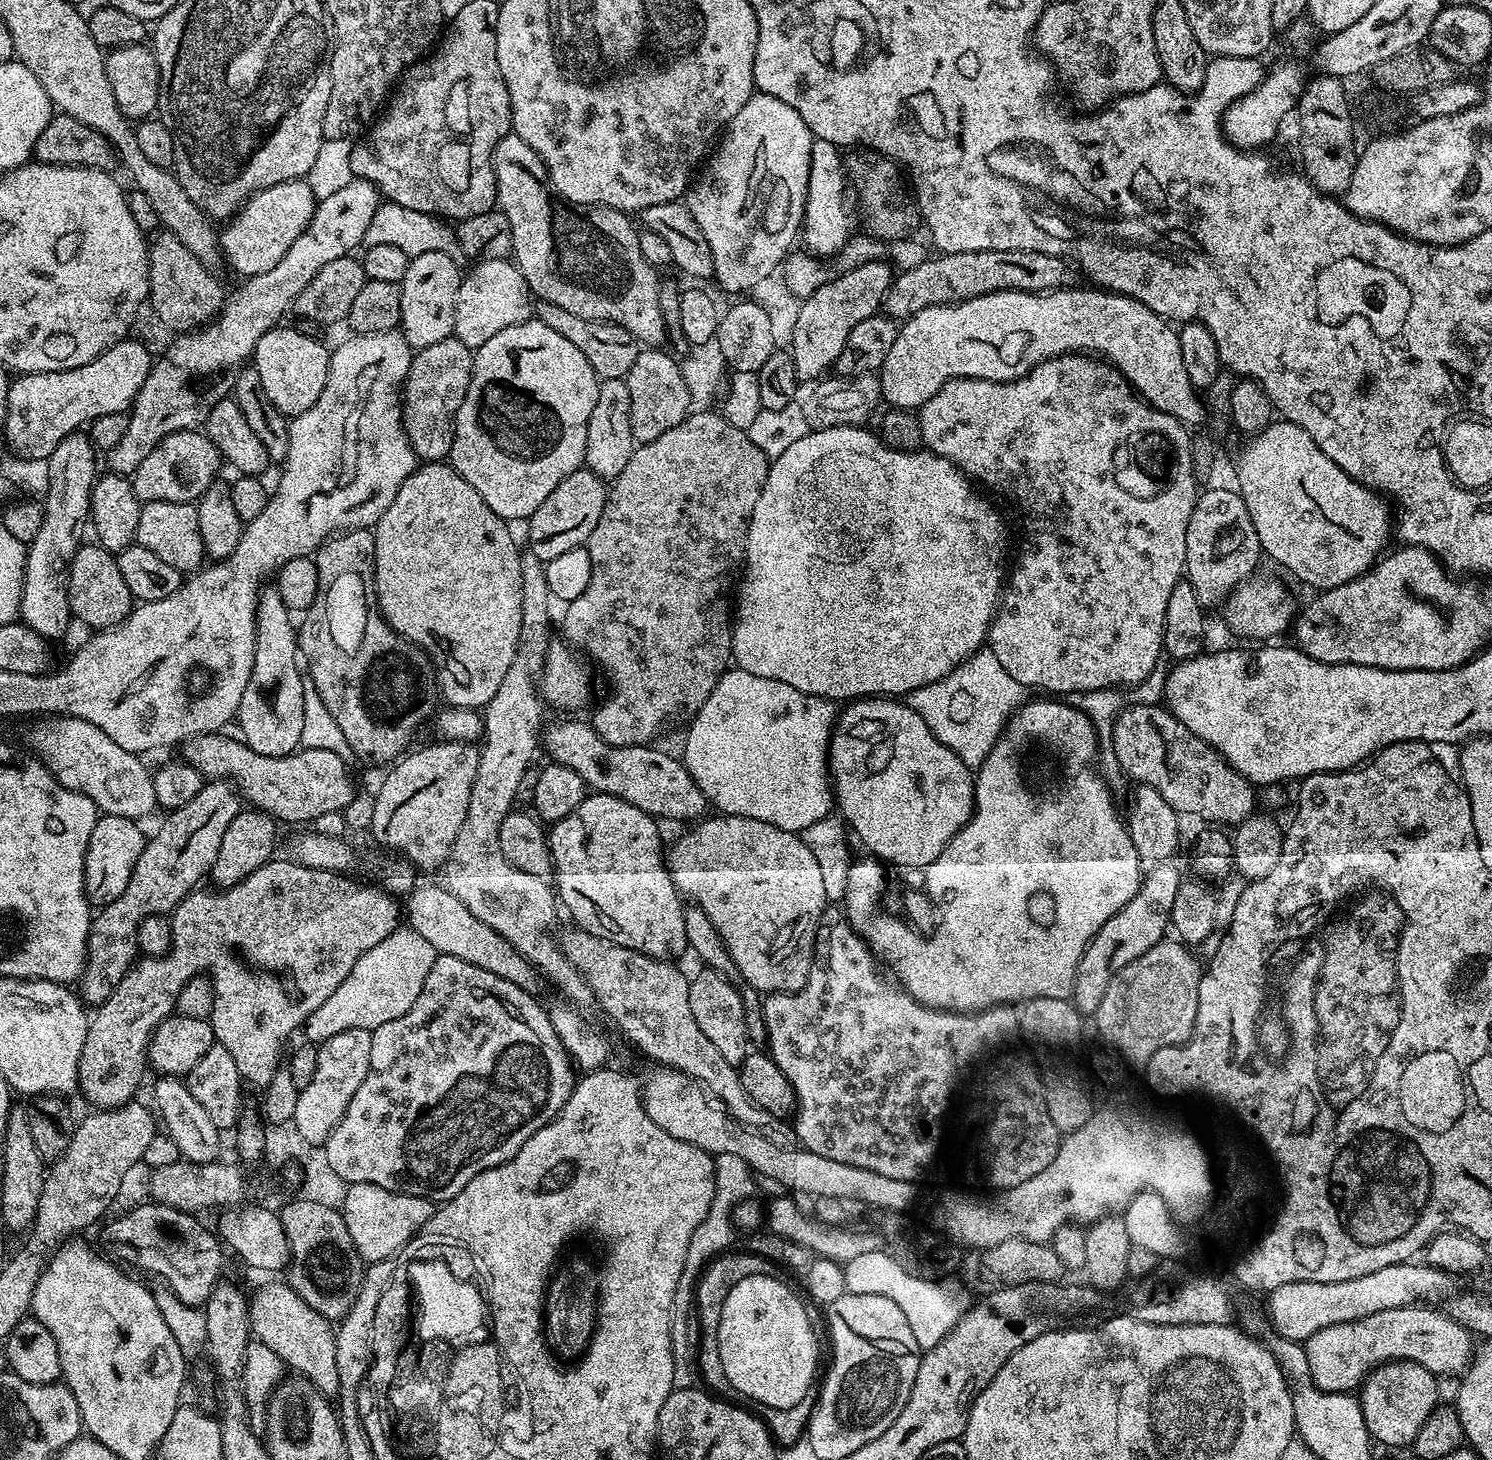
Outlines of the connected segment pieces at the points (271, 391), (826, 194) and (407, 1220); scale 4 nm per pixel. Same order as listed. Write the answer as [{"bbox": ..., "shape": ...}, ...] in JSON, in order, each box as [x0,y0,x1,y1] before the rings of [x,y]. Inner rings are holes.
[{"bbox":[254,326,330,418],"shape":[[[296,326],[284,327],[272,328],[258,338],[254,367],[258,378],[262,378],[266,398],[278,406],[283,416],[291,418],[310,410],[310,406],[318,402],[318,394],[322,394],[322,386],[326,386],[330,352],[319,344],[317,337],[300,333]]]},{"bbox":[802,140,853,258],"shape":[[[816,140],[810,162],[802,244],[804,240],[803,247],[821,258],[835,257],[840,248],[850,239],[850,233],[853,231],[852,220],[848,217],[848,208],[844,205],[844,184],[846,188],[846,164],[842,159],[841,149],[825,140]]]},{"bbox":[342,1184,434,1265],"shape":[[[350,1184],[343,1190],[342,1211],[346,1230],[350,1232],[350,1242],[365,1265],[393,1259],[399,1248],[406,1247],[416,1235],[419,1237],[423,1233],[434,1211],[433,1201],[405,1192],[391,1192],[382,1186]]]}]

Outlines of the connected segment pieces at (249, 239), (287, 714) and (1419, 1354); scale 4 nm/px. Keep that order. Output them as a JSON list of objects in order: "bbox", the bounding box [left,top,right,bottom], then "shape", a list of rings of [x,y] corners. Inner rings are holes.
[{"bbox":[219,178,317,278],"shape":[[[304,178],[278,182],[274,186],[258,190],[219,229],[223,263],[228,263],[240,278],[271,270],[281,260],[282,254],[286,254],[290,242],[294,242],[294,238],[298,238],[298,234],[306,230],[317,203],[307,179]]]},{"bbox":[238,586,306,756],"shape":[[[275,586],[261,587],[256,606],[254,670],[250,670],[250,682],[246,682],[246,694],[242,694],[238,713],[241,732],[239,735],[248,747],[263,756],[289,756],[290,753],[300,748],[306,707],[304,684],[306,688],[306,680],[302,675],[301,665],[298,663],[298,628],[294,623],[293,613],[288,611],[286,602],[282,602],[282,594],[278,594]]]},{"bbox":[1306,1306,1474,1392],"shape":[[[1413,1306],[1398,1310],[1382,1310],[1361,1320],[1342,1323],[1338,1326],[1328,1326],[1306,1341],[1308,1357],[1310,1358],[1310,1374],[1312,1381],[1324,1392],[1347,1392],[1359,1389],[1365,1378],[1384,1364],[1394,1360],[1405,1360],[1426,1370],[1430,1370],[1437,1378],[1444,1376],[1459,1377],[1468,1368],[1474,1355],[1473,1333],[1467,1332],[1461,1324],[1454,1322],[1447,1313],[1432,1306]]]}]

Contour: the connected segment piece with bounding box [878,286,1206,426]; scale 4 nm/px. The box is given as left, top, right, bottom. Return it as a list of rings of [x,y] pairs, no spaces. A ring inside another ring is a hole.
[[[1096,286],[1080,287],[1055,288],[1053,292],[991,292],[959,300],[957,304],[935,304],[926,306],[926,310],[918,310],[918,314],[899,325],[894,346],[890,346],[886,362],[878,369],[883,403],[918,410],[951,380],[1017,380],[1043,360],[1088,353],[1115,366],[1140,399],[1159,412],[1170,414],[1181,424],[1193,426],[1206,416],[1205,401],[1198,395],[1198,389],[1190,374],[1186,374],[1182,362],[1179,331],[1165,317],[1132,296],[1121,296],[1118,292],[1101,290]]]

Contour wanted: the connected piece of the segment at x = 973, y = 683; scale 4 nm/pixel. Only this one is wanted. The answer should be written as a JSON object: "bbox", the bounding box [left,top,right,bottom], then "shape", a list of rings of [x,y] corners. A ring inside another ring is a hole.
{"bbox":[906,646,1025,770],"shape":[[[986,646],[965,658],[950,674],[938,678],[938,682],[930,682],[930,686],[922,686],[906,697],[906,703],[930,726],[934,738],[954,750],[966,767],[973,770],[990,754],[1008,719],[1025,700],[1024,685],[1014,682],[1002,670],[998,658]]]}

